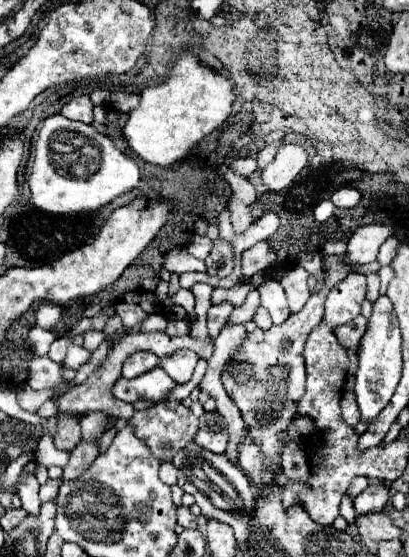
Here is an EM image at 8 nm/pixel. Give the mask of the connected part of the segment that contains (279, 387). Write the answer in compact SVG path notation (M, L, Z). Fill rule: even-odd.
M329 256L323 266L323 288L313 294L307 300L307 306L303 306L297 314L291 314L283 324L271 326L269 330L255 330L247 334L245 342L239 346L239 350L233 352L229 358L229 364L235 364L237 370L223 370L223 386L231 400L239 406L241 416L245 420L245 426L255 438L255 442L261 446L261 450L275 460L281 462L281 450L283 444L279 442L279 434L287 430L291 420L295 418L295 408L299 398L305 394L305 360L303 360L303 346L311 334L311 330L321 322L323 318L323 302L327 292L347 278L347 274L355 272L357 266L345 262L345 256ZM247 378L253 378L253 386L247 386Z

